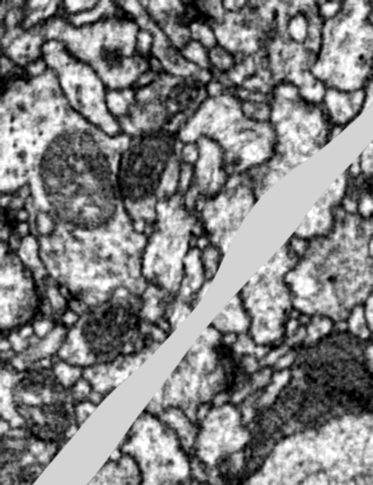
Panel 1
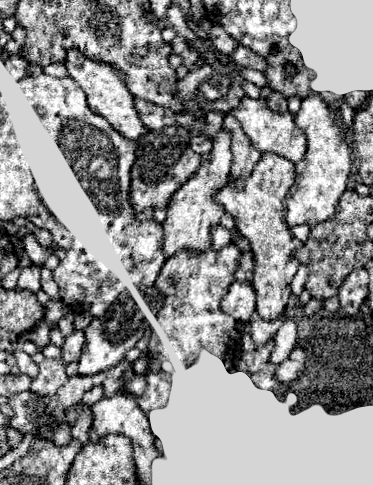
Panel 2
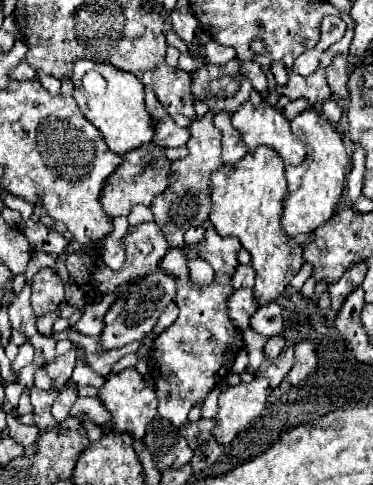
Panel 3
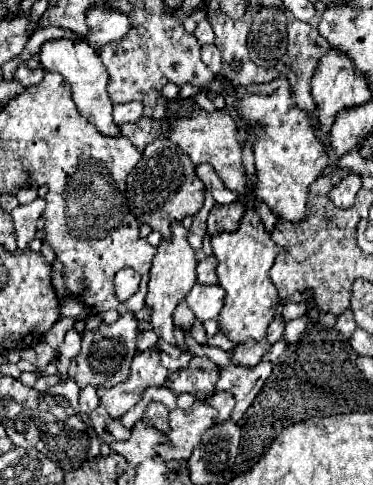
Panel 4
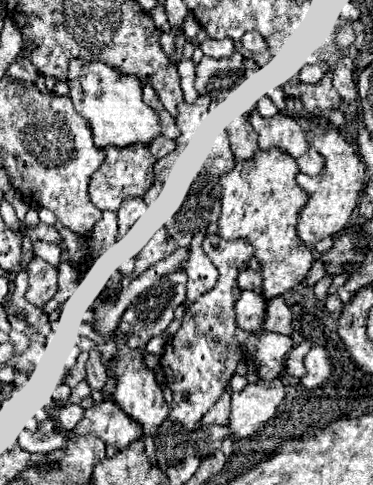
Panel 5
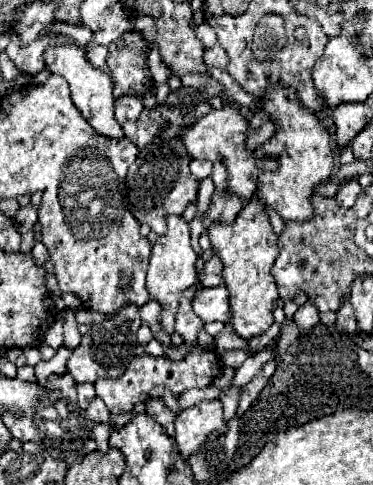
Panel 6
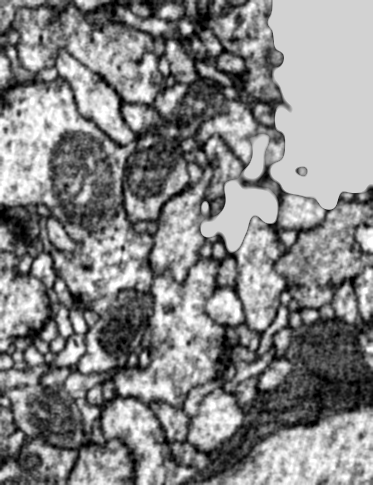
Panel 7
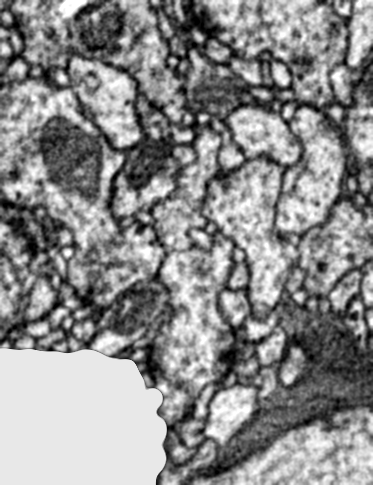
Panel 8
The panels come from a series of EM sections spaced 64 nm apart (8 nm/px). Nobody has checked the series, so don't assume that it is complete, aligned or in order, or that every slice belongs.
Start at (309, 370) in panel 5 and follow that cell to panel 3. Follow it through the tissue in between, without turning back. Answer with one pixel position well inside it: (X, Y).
(306, 360)

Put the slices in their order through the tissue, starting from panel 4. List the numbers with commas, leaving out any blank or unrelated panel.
4, 6, 1, 7, 2, 8, 3, 5

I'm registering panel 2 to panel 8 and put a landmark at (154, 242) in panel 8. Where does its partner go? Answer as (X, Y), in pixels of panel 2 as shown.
(162, 236)

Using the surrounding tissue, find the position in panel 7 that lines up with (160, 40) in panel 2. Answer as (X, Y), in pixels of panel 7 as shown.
(156, 43)

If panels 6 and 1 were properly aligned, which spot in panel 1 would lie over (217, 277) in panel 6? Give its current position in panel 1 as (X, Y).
(208, 269)

